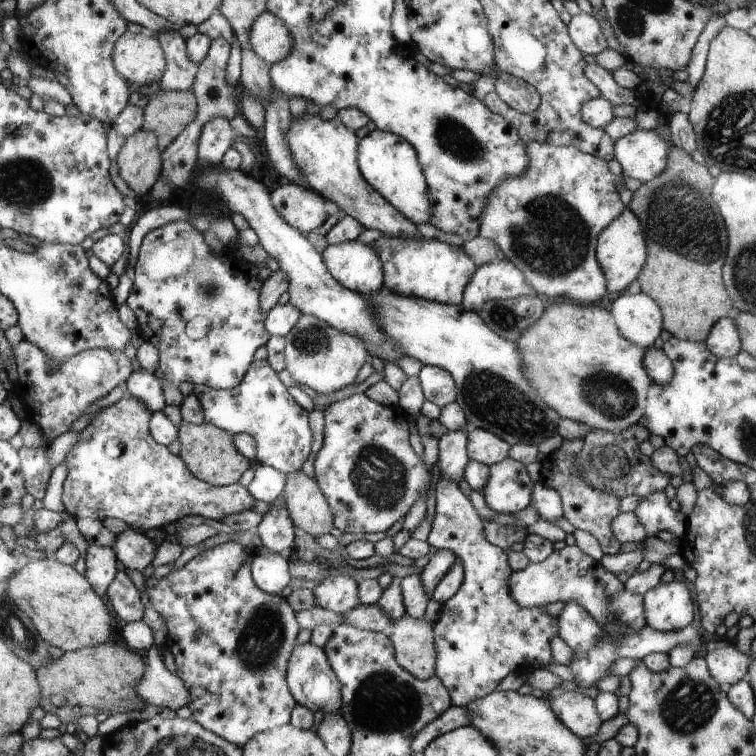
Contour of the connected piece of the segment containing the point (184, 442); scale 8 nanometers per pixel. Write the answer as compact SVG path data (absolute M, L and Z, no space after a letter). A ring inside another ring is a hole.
M183 419L179 426L178 438L180 441L179 456L188 465L190 472L198 480L206 481L208 484L228 486L237 483L240 477L248 468L252 468L252 463L241 452L238 452L237 446L232 442L230 432L218 428L217 425L192 424Z

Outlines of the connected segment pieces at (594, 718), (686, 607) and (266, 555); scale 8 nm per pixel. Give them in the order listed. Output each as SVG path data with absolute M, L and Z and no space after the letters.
M564 691L554 698L549 693L540 695L550 700L550 706L570 732L584 740L598 734L602 722L596 700L576 691Z
M678 578L660 583L646 594L646 620L662 632L680 631L694 620L694 602L690 590Z
M266 550L257 553L252 562L253 580L270 594L281 594L292 580L290 564L280 553Z

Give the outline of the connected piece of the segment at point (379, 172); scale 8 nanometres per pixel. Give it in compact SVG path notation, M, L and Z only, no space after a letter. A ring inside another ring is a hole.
M376 129L370 132L363 132L362 139L362 156L357 156L357 163L362 164L362 176L366 176L366 180L370 180L370 184L374 188L378 188L378 192L382 192L382 196L386 196L386 200L390 200L390 204L398 204L398 208L402 208L405 218L414 224L430 223L430 194L428 194L428 184L424 178L424 171L416 150L399 136L394 133L382 132Z

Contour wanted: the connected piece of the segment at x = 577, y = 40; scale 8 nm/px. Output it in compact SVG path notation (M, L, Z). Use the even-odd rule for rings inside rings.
M580 12L571 18L569 23L570 40L583 55L600 54L608 48L606 36L594 14Z

